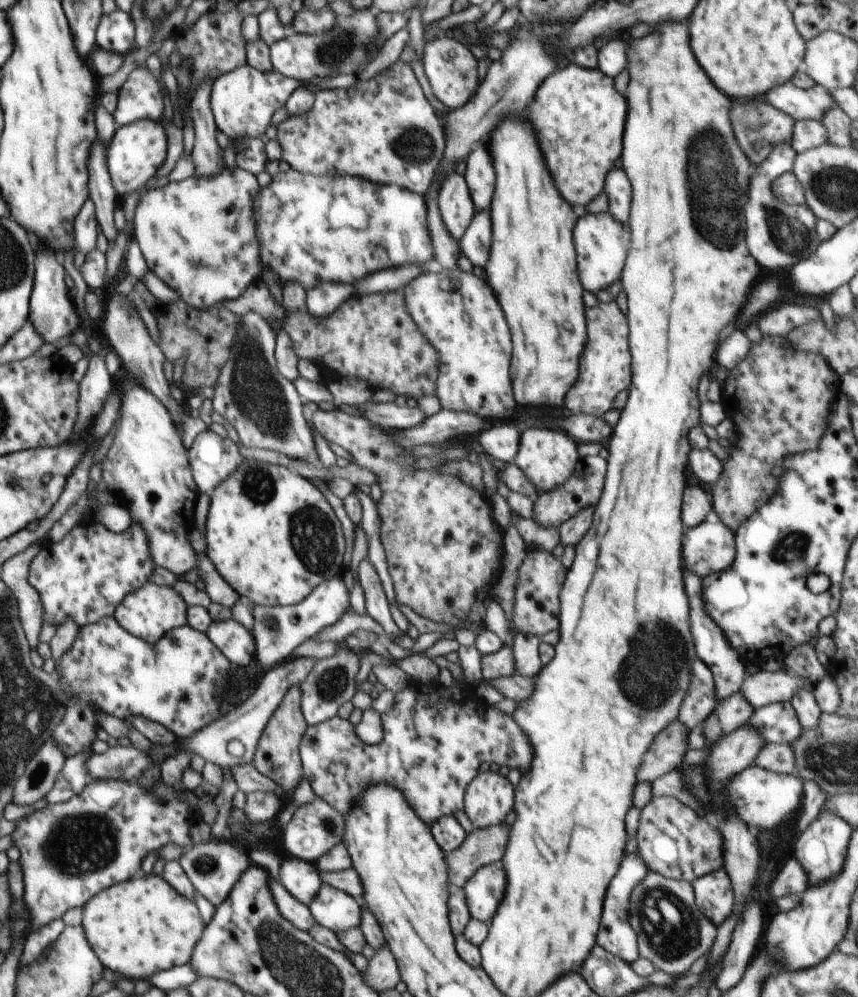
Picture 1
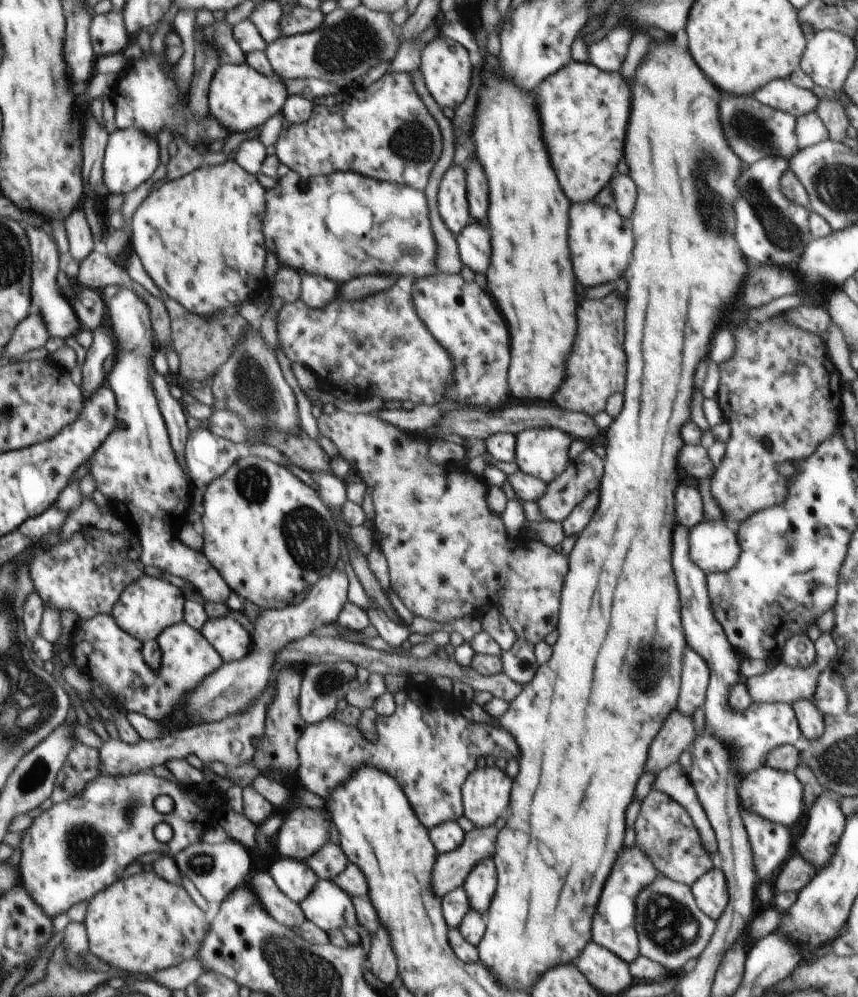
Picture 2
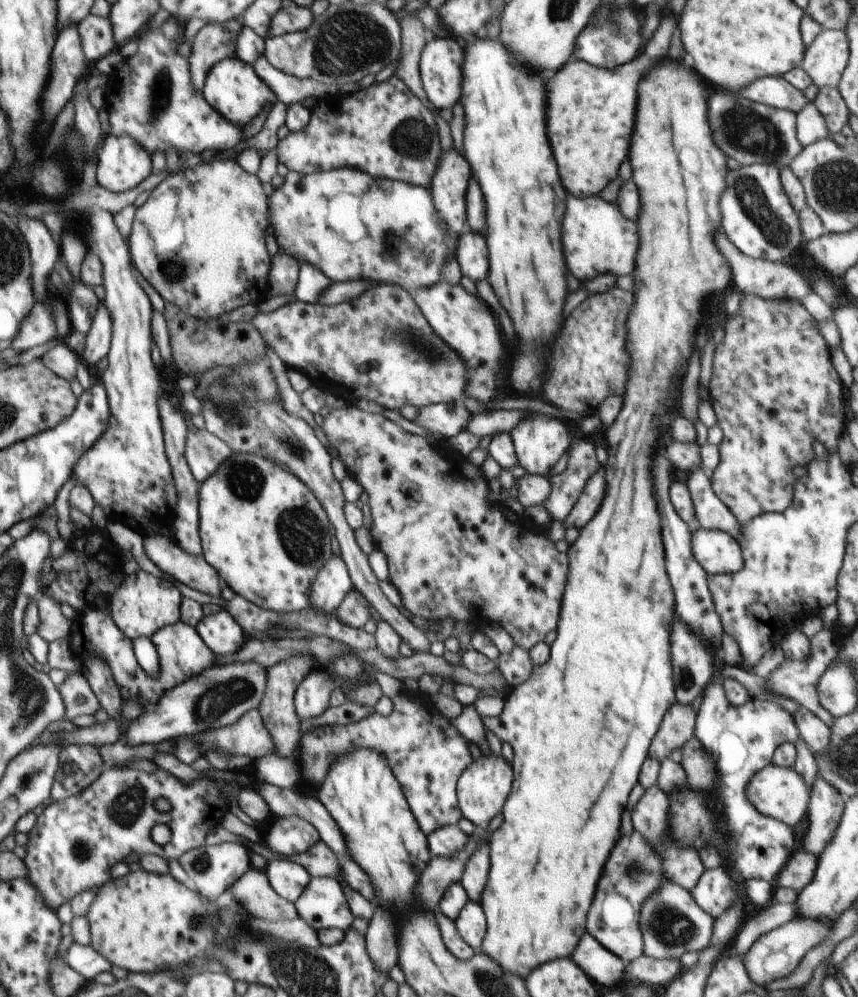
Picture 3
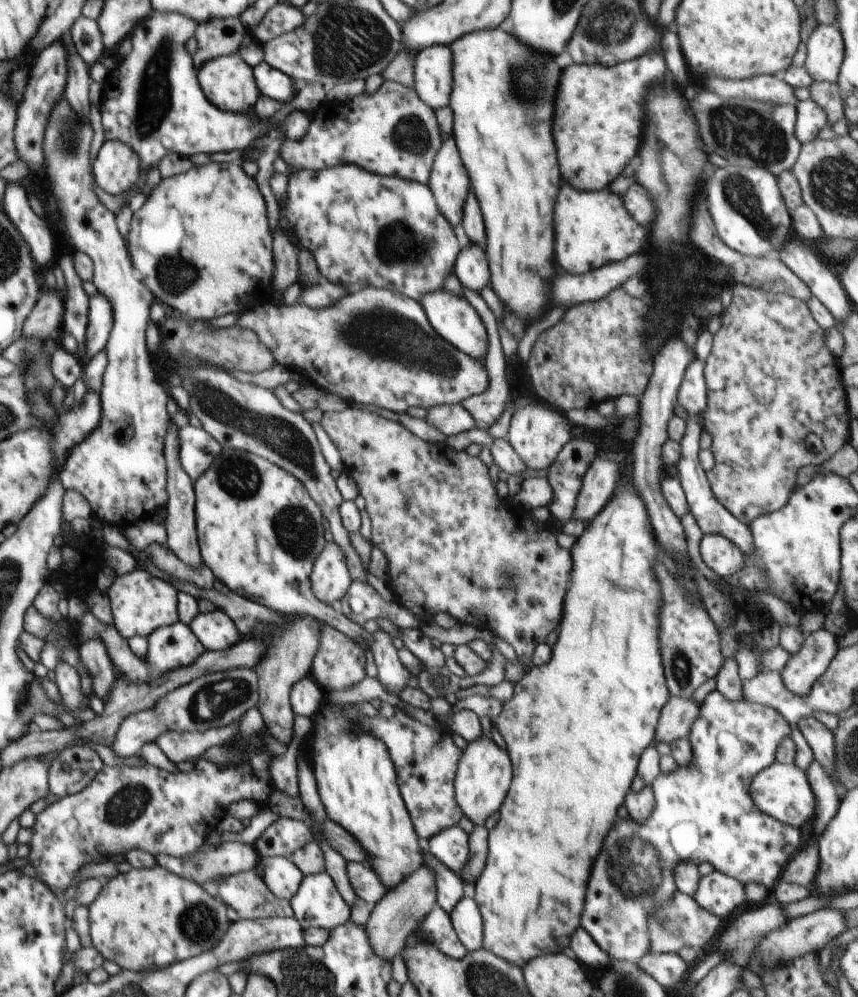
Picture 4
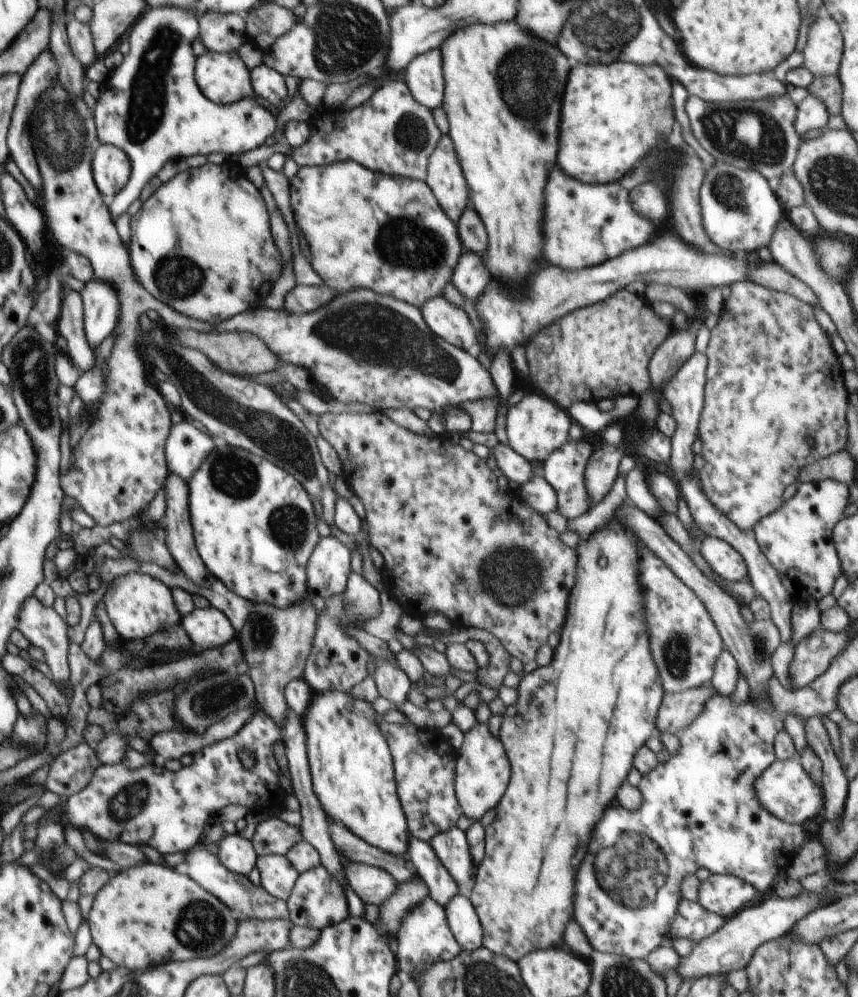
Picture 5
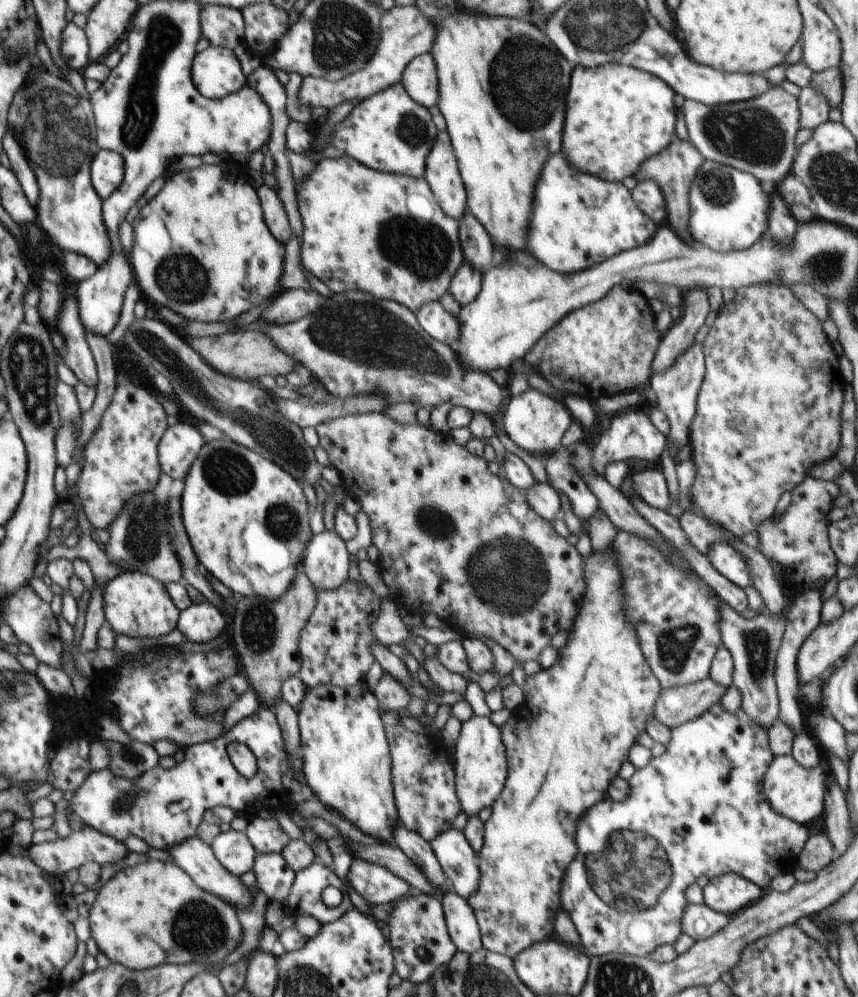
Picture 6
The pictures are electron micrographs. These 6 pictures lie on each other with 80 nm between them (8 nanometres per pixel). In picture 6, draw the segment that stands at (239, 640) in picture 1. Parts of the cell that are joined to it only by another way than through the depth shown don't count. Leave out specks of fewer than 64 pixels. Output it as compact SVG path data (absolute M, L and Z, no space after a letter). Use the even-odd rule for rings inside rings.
M212 603L192 604L179 611L177 628L193 643L210 643L227 630L227 618Z

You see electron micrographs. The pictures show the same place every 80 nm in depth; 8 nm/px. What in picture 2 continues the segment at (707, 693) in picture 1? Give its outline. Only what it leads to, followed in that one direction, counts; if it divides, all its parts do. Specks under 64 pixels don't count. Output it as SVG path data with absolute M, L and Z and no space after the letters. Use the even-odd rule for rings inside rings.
M687 644L683 658L677 711L692 717L694 710L705 705L710 669L706 661Z

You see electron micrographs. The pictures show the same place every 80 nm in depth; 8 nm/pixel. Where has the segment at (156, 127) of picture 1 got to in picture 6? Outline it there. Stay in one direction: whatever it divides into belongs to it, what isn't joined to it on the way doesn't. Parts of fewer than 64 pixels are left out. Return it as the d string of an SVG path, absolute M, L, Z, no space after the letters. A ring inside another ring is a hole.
M98 148L91 162L91 181L98 196L106 200L121 185L125 160L118 152Z

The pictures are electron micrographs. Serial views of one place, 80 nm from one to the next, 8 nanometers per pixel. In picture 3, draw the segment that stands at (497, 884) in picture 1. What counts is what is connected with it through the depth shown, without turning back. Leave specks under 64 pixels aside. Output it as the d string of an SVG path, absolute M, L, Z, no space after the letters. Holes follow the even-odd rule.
M483 841L477 846L474 854L466 863L465 871L459 880L470 901L480 904L487 885L489 872L489 846L488 841Z

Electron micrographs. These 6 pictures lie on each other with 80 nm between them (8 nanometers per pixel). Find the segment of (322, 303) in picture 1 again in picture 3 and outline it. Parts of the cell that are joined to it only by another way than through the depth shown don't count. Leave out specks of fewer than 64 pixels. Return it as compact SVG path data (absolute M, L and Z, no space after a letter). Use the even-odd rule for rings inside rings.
M300 263L295 298L310 304L318 303L321 294L331 284L331 280L319 268L314 268L308 263Z

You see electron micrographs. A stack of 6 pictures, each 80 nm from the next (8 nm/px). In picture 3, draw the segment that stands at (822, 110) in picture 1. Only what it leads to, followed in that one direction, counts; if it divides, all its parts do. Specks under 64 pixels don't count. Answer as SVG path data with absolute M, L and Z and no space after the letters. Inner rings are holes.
M783 76L759 78L738 91L738 94L762 105L796 114L809 103L804 93L792 86Z

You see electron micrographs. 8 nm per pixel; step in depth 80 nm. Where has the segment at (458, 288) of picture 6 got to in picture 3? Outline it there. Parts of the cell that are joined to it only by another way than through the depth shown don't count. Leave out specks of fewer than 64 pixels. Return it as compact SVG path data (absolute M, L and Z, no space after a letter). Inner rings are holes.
M476 231L464 232L456 238L455 256L463 275L475 283L488 276L488 248L484 236Z

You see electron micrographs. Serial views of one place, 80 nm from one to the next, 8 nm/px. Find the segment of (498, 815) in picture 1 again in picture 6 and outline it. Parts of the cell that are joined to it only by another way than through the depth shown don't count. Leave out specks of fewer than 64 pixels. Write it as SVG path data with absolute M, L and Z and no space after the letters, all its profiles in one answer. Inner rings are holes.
M475 715L461 724L460 736L455 745L455 789L461 810L468 817L478 817L483 808L493 806L504 788L509 762L501 730L488 717Z

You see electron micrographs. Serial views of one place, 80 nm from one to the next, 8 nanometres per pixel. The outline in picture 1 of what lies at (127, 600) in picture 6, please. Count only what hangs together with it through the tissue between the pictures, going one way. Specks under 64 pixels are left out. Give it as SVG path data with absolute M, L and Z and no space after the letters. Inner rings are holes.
M153 582L142 585L142 588L127 594L116 607L114 618L118 624L132 636L147 640L148 644L157 643L173 628L187 624L187 604L173 587L157 586Z

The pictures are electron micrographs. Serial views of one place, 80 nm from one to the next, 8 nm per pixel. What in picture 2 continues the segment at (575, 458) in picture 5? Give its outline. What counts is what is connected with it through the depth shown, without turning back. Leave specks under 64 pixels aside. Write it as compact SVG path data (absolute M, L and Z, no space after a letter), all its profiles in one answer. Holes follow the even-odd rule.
M592 449L586 450L575 460L570 461L566 470L557 476L546 487L546 492L536 500L542 516L547 521L561 523L571 515L571 512L578 506L594 489L599 488L602 480L602 468L604 461L594 453Z

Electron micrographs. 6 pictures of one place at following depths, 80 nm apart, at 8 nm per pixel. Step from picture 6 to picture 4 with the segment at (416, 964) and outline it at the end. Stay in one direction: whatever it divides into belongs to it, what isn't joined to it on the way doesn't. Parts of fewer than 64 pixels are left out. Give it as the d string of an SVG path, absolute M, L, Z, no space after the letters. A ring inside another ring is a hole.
M438 903L424 916L419 928L414 932L414 936L416 935L421 940L428 939L436 948L453 959L464 958L469 951L458 938L450 915Z

